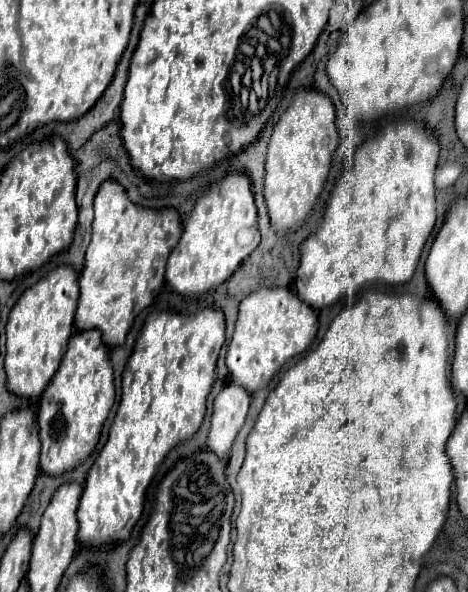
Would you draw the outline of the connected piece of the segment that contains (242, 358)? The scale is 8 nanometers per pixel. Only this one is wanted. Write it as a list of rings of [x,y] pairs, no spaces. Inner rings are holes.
[[[260,289],[250,293],[240,303],[236,331],[226,353],[230,379],[250,393],[264,389],[288,359],[302,355],[310,347],[316,331],[318,317],[314,309],[302,303],[292,289]]]

